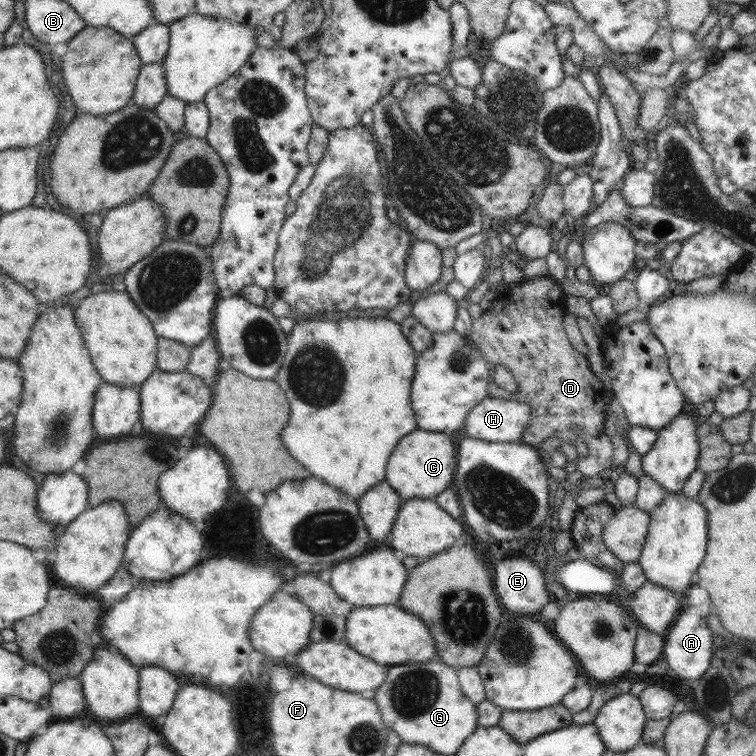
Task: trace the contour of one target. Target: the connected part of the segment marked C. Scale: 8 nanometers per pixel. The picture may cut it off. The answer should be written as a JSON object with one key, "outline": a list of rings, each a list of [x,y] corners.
{"outline":[[[416,428],[394,447],[386,466],[385,480],[400,495],[402,505],[412,499],[434,499],[448,489],[458,466],[456,442],[446,434]]]}

